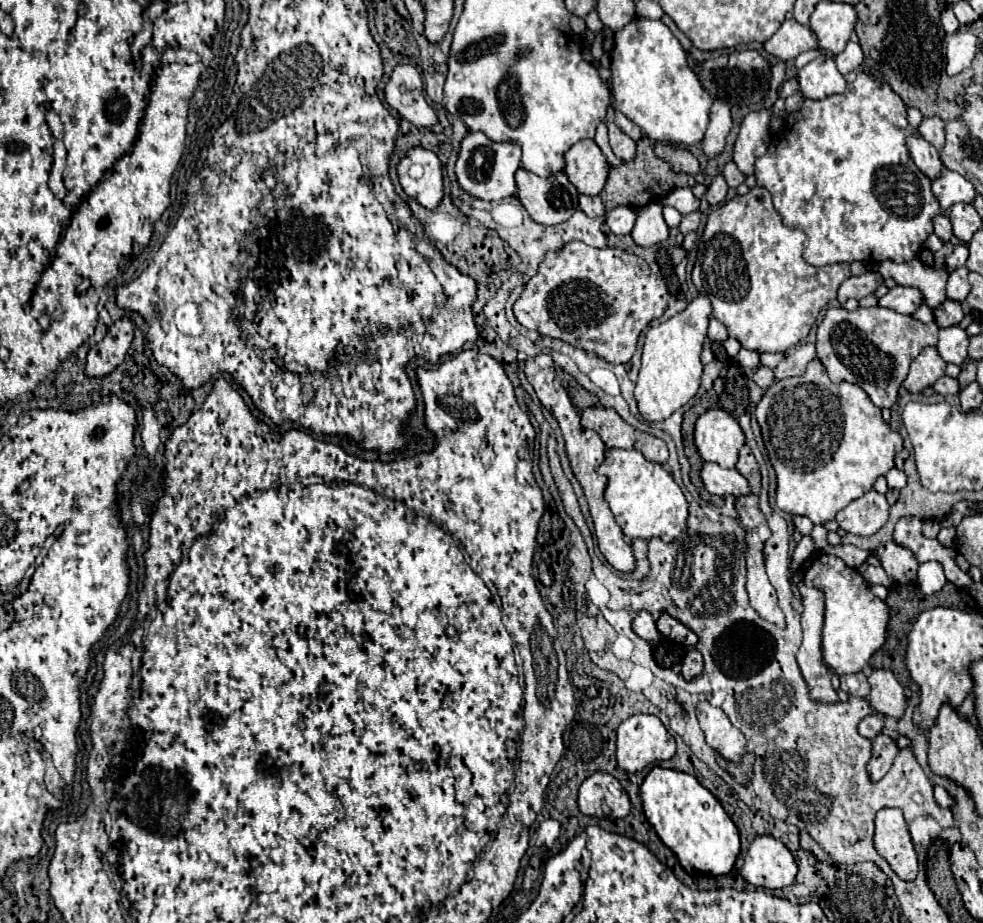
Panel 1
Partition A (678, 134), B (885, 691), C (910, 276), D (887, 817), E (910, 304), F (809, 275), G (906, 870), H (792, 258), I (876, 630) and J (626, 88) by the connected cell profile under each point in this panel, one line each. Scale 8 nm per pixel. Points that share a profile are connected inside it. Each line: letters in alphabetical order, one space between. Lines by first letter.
A J
B
C
D G
E
F H
I

